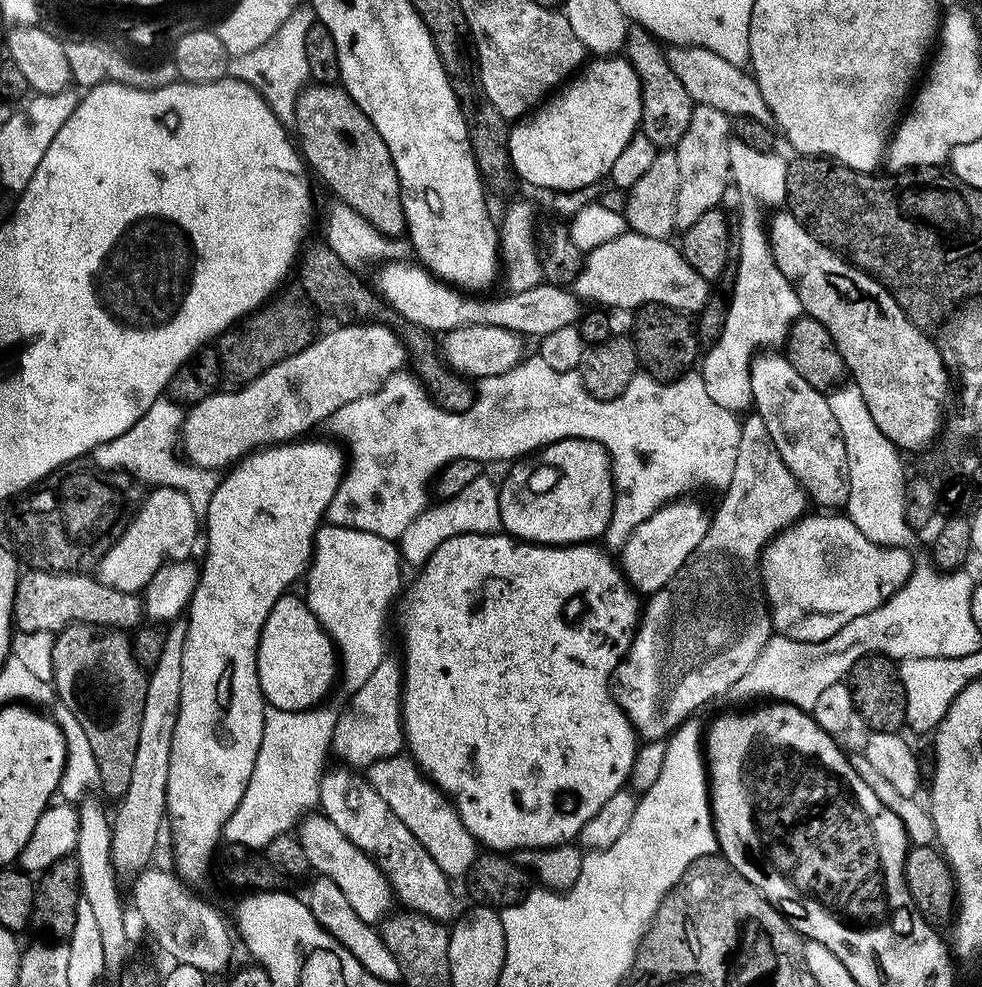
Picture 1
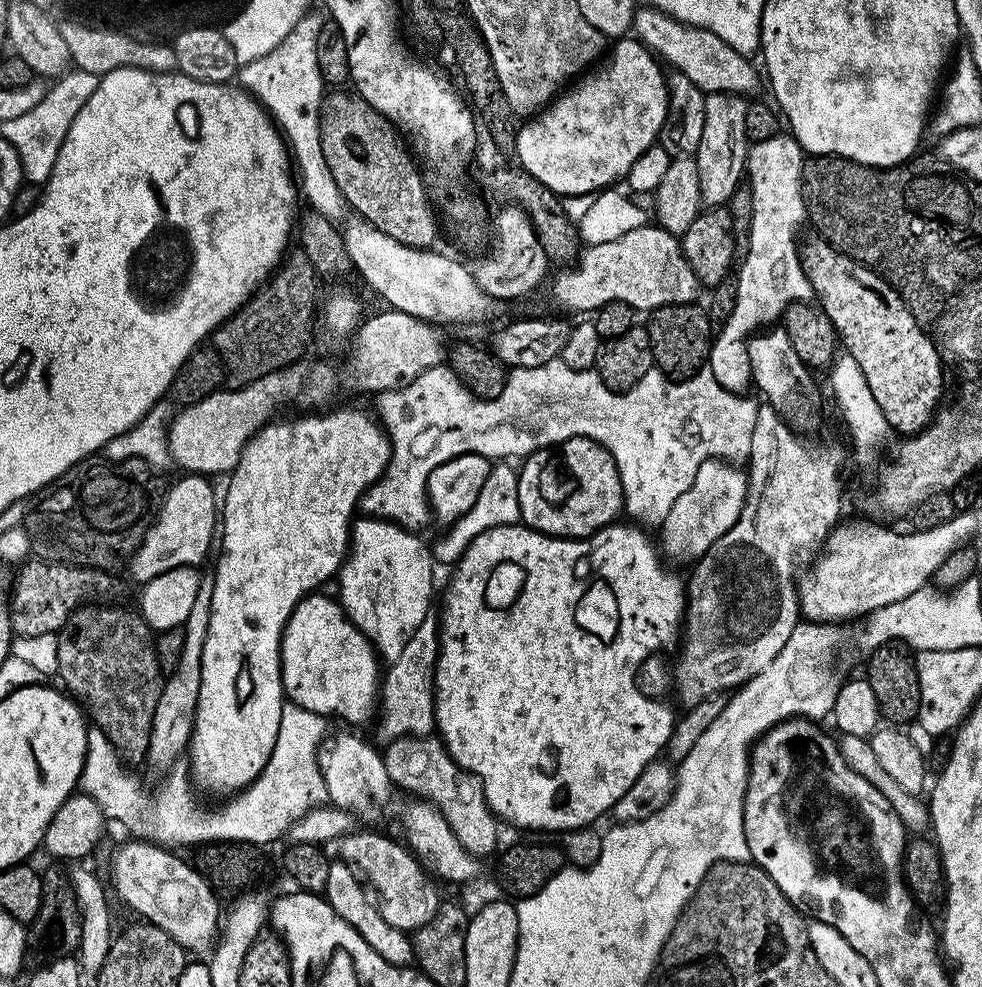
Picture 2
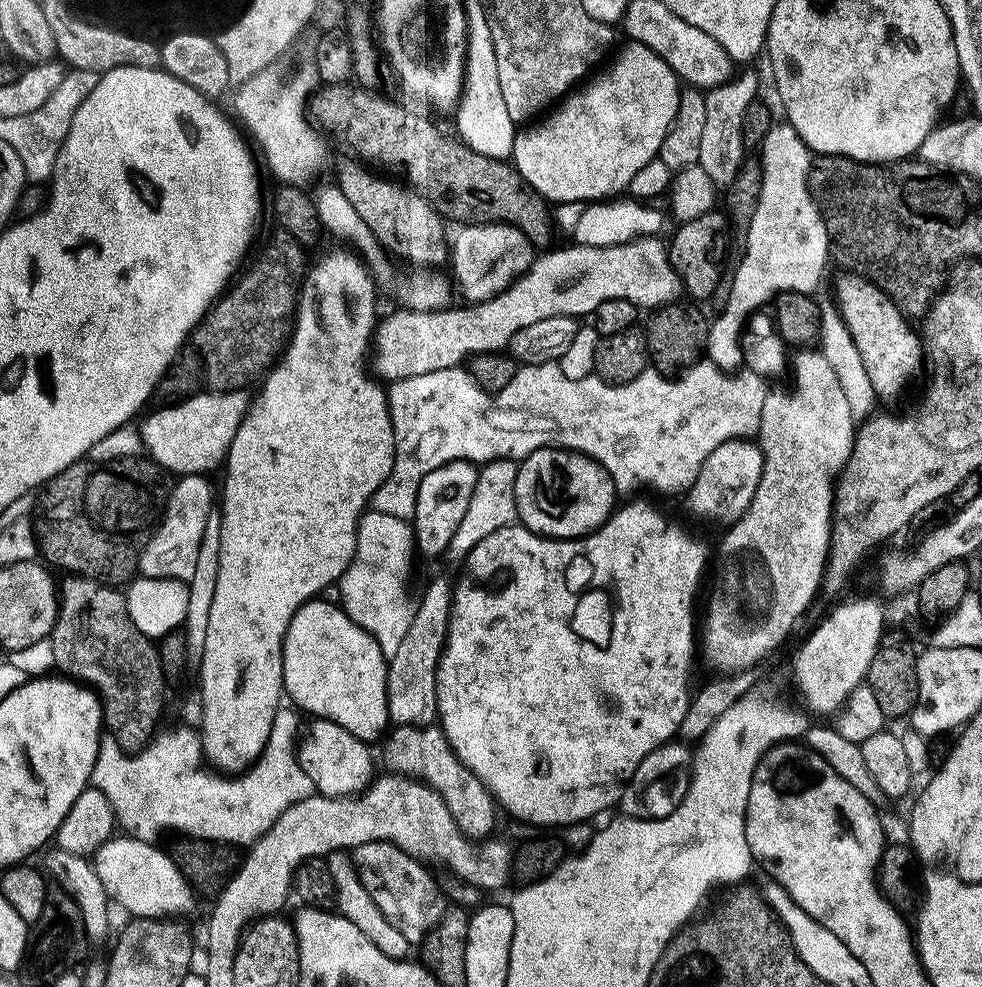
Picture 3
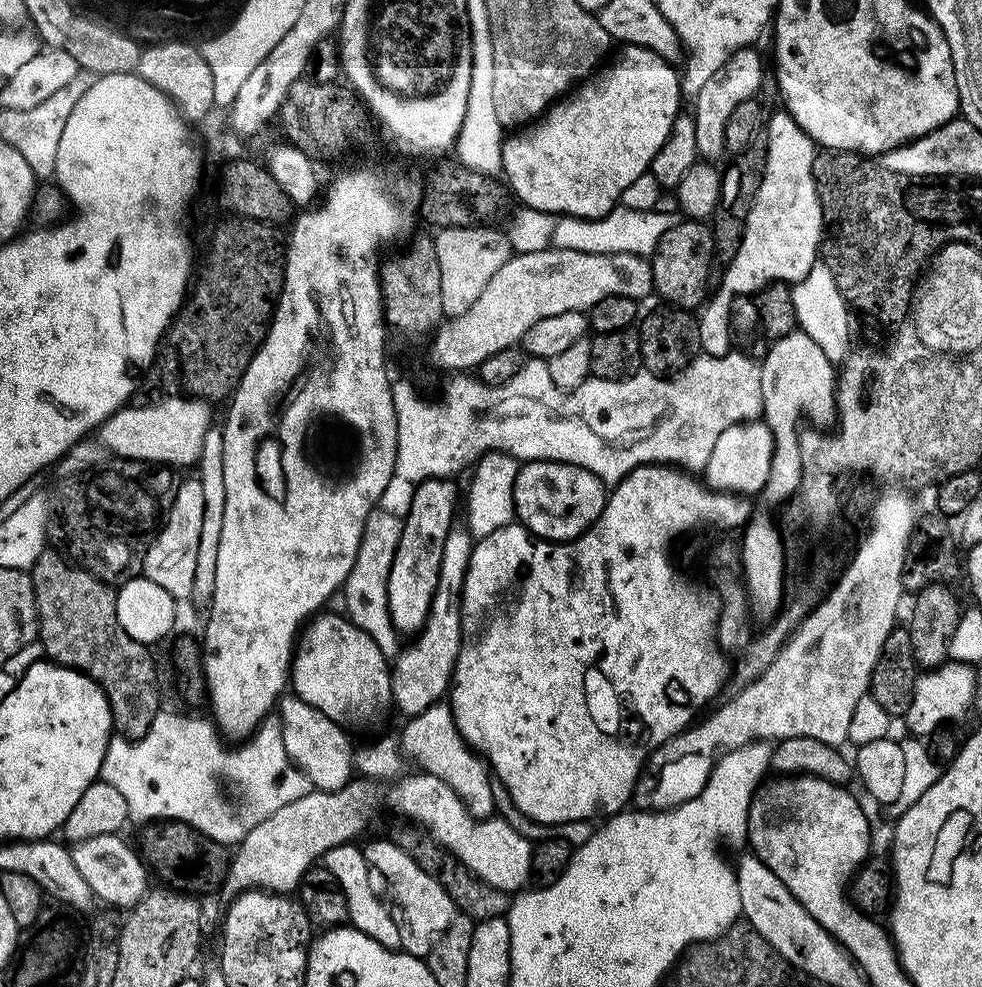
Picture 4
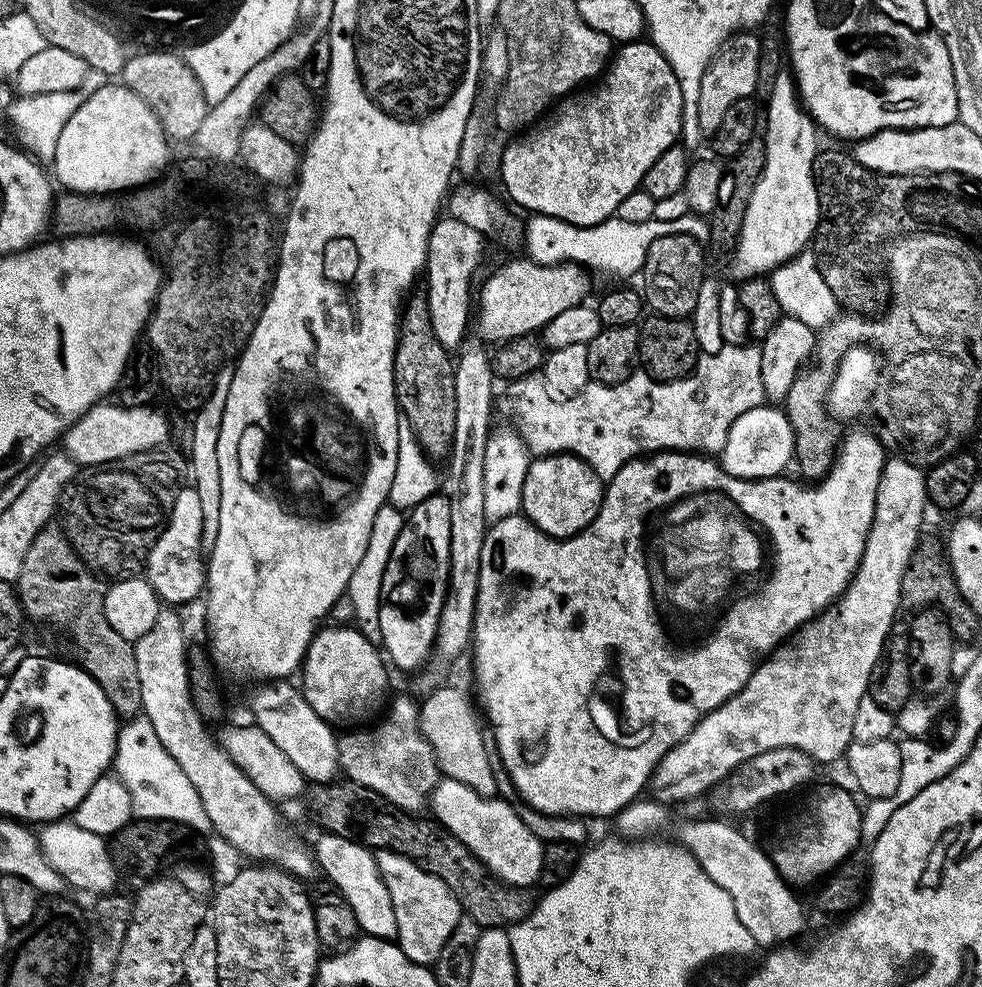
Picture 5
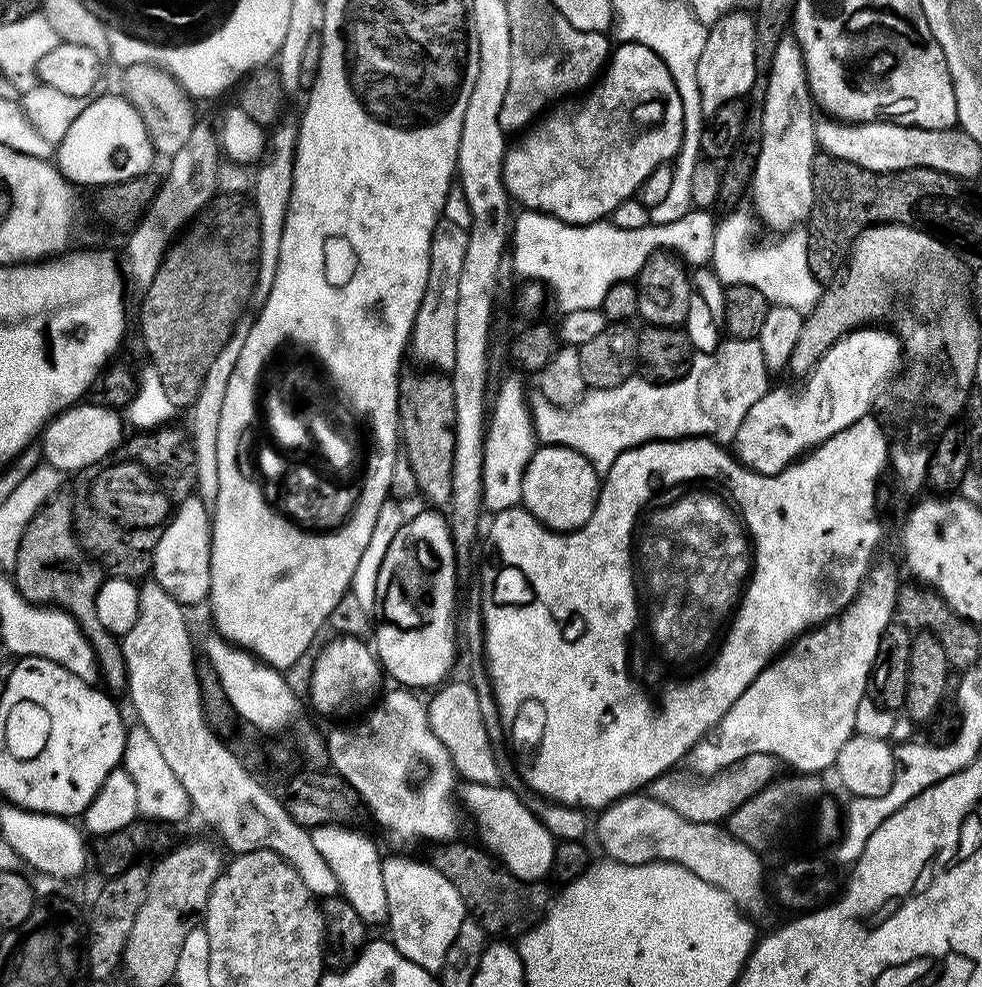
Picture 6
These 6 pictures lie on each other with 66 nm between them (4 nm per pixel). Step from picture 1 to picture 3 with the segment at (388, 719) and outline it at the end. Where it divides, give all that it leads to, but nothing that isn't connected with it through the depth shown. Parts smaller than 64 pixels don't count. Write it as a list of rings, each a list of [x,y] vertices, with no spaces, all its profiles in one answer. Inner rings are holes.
[[[436,580],[415,607],[412,624],[402,638],[402,646],[391,653],[388,665],[388,715],[396,726],[428,726],[437,719],[436,672],[448,639],[448,619],[452,616],[453,581]]]

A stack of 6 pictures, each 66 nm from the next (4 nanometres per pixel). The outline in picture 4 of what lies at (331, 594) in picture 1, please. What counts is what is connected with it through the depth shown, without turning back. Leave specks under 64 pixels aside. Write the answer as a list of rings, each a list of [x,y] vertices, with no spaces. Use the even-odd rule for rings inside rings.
[[[379,506],[373,508],[372,513],[366,518],[358,558],[342,589],[344,604],[348,607],[346,609],[348,619],[358,625],[366,634],[370,634],[370,638],[374,638],[374,642],[378,642],[382,654],[389,658],[395,657],[401,647],[401,637],[392,624],[388,609],[388,579],[403,530],[404,522],[401,517],[390,514]]]

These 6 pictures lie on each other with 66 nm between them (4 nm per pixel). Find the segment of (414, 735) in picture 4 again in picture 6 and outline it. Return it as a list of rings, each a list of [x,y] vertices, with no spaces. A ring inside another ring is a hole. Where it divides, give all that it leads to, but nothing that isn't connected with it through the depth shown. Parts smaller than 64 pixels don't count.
[[[452,678],[439,685],[431,696],[432,701],[429,699],[426,704],[430,728],[434,730],[434,734],[438,734],[438,742],[442,742],[442,746],[446,746],[457,773],[470,784],[500,784],[501,768],[496,761],[490,738],[486,734],[486,725],[482,722],[482,710],[478,707],[478,694],[474,690],[474,686],[470,686],[468,681],[463,678]]]

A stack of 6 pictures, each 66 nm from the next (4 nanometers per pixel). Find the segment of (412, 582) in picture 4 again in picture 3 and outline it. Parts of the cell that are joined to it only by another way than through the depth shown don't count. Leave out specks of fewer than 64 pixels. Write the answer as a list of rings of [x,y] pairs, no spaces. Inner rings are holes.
[[[451,460],[422,478],[416,495],[416,514],[414,517],[414,548],[424,556],[440,556],[448,552],[452,535],[458,530],[466,510],[470,510],[470,498],[478,486],[480,468],[470,460]]]

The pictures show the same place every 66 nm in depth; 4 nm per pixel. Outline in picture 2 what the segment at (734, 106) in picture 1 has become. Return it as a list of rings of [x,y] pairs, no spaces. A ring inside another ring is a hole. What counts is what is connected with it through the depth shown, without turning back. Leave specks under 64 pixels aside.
[[[641,7],[632,17],[631,27],[635,39],[639,40],[649,52],[661,61],[673,64],[675,71],[683,76],[687,83],[701,88],[706,94],[731,94],[751,97],[751,92],[759,86],[756,68],[749,57],[743,56],[717,38],[713,32],[702,28],[693,28],[691,24],[681,24],[678,20],[657,11],[656,8]]]

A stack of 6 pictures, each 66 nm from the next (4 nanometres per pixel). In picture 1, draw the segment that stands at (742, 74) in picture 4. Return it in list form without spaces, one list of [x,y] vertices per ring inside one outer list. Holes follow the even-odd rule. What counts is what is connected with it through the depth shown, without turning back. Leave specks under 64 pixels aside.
[[[696,104],[692,110],[690,126],[674,149],[678,158],[680,189],[676,199],[676,227],[685,230],[706,210],[721,203],[732,175],[730,141],[734,136],[734,124],[727,112],[718,110],[718,106]],[[732,123],[732,124],[731,124]],[[729,139],[729,140],[728,140]]]

